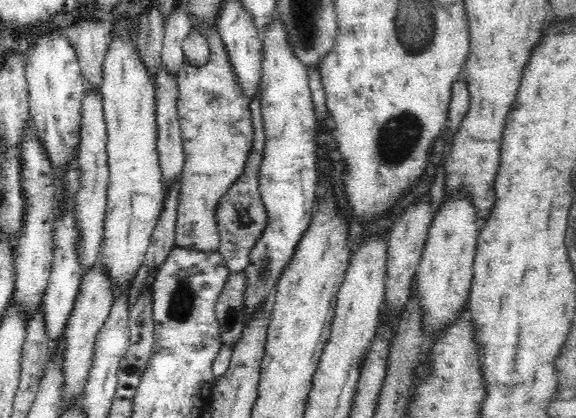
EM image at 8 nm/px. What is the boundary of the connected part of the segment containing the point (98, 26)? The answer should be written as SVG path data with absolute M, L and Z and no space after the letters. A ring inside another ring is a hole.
M82 18L65 30L75 49L83 80L90 88L101 88L103 60L109 48L111 28L111 24L105 24L96 18Z

